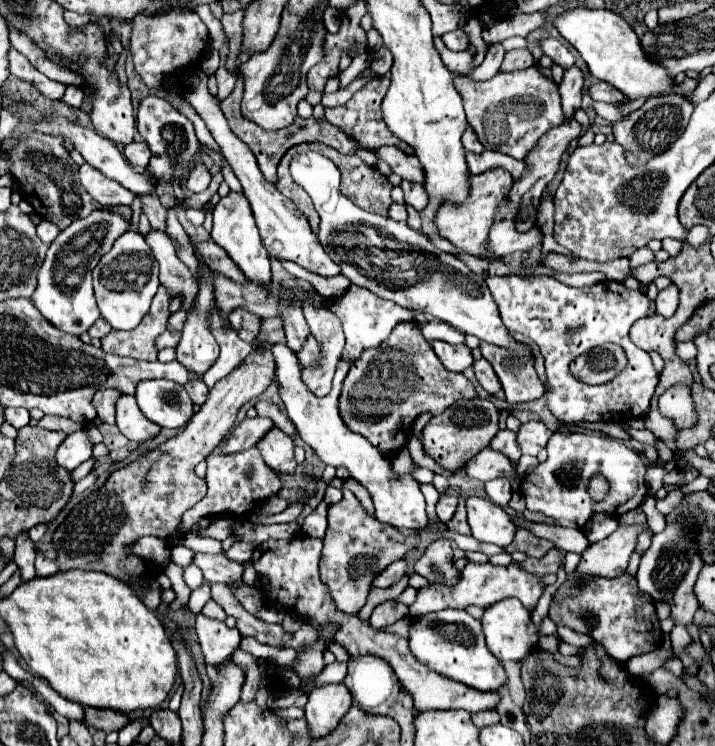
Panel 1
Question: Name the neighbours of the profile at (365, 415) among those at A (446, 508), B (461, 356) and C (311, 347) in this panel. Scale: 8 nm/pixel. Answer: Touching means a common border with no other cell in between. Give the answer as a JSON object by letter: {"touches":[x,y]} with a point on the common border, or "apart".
{"A":"apart","B":{"touches":[441,363]},"C":"apart"}

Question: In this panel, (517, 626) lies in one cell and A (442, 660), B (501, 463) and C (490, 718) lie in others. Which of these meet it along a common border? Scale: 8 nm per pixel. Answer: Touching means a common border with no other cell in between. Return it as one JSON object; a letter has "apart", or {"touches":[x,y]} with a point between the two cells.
{"A":{"touches":[486,644]},"B":"apart","C":"apart"}

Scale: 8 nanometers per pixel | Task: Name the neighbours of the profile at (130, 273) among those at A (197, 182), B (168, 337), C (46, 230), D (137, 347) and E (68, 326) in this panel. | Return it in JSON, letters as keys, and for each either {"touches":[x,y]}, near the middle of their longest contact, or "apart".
{"A":"apart","B":"apart","C":"apart","D":{"touches":[143,317]},"E":{"touches":[95,267]}}

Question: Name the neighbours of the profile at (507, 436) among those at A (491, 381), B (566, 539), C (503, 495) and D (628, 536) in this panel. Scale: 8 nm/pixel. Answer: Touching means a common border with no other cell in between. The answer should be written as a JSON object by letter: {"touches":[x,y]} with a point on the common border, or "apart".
{"A":"apart","B":"apart","C":"apart","D":"apart"}

